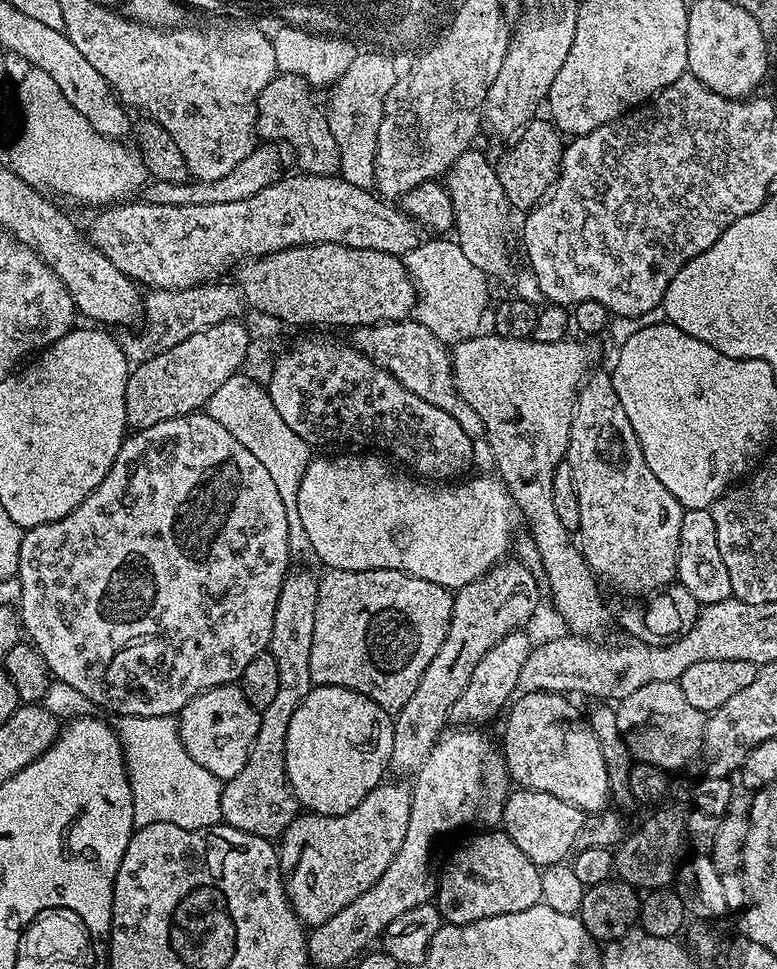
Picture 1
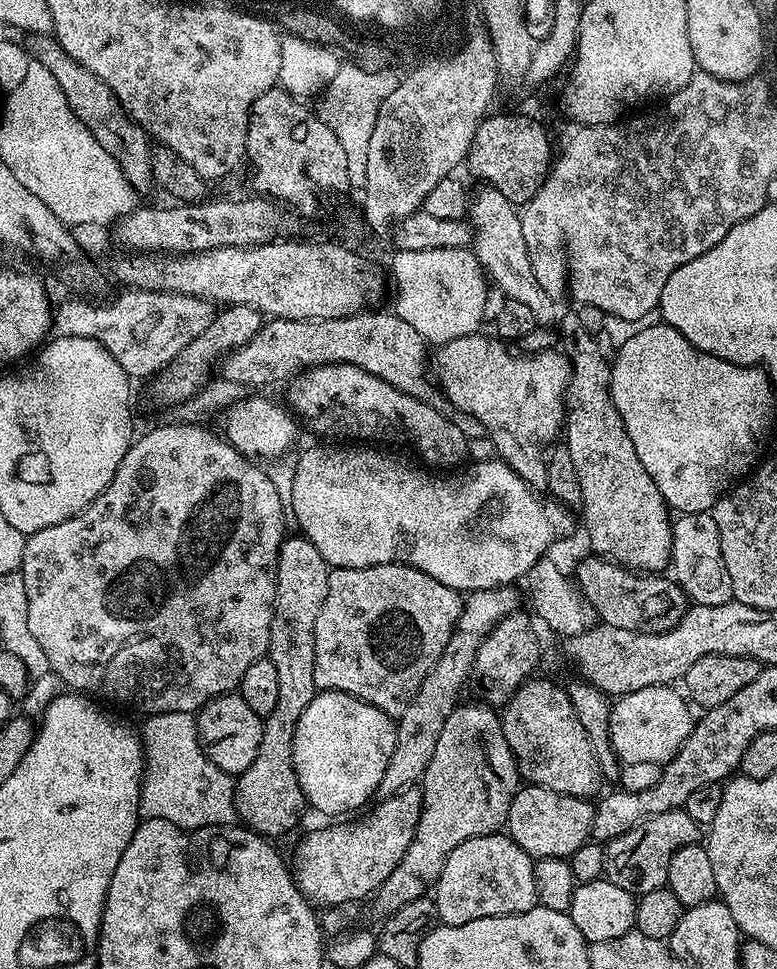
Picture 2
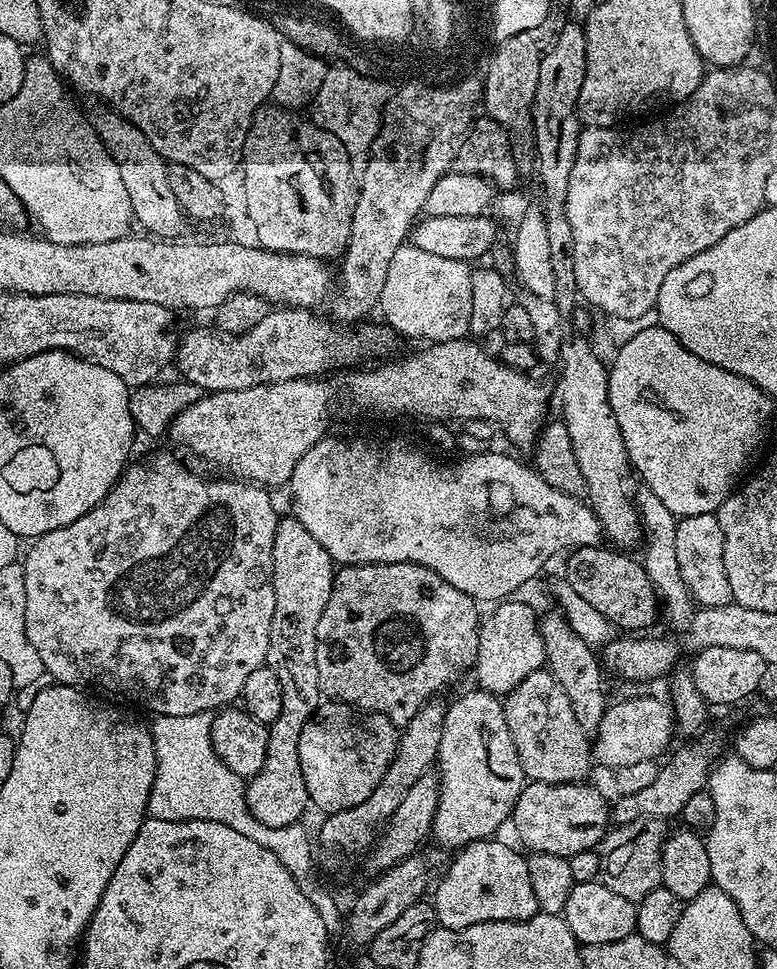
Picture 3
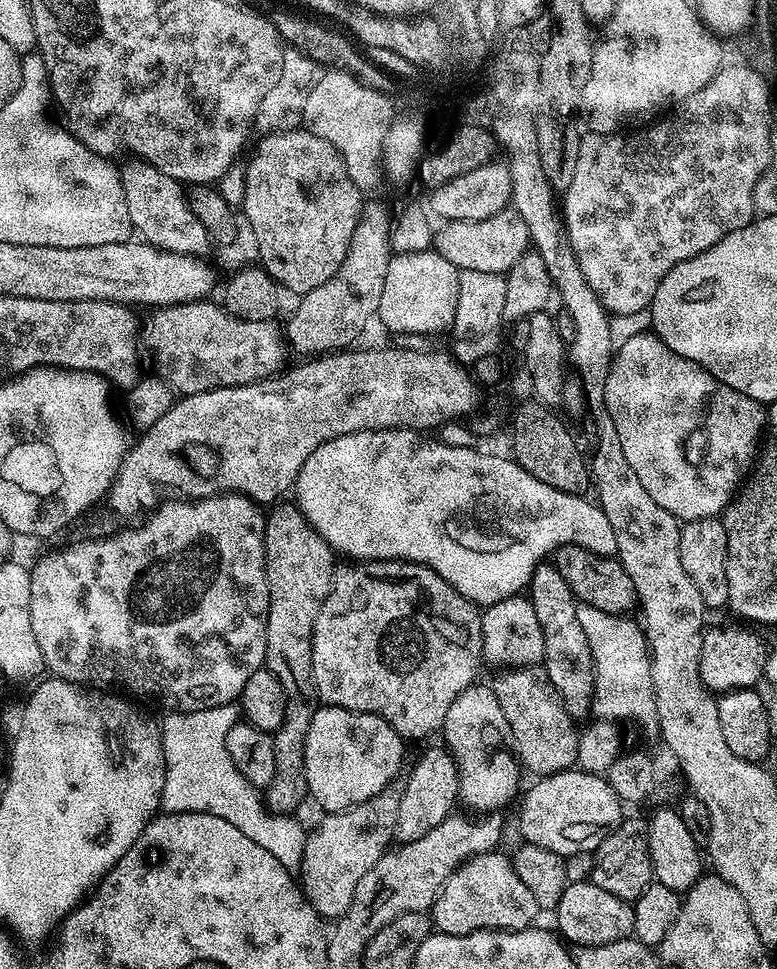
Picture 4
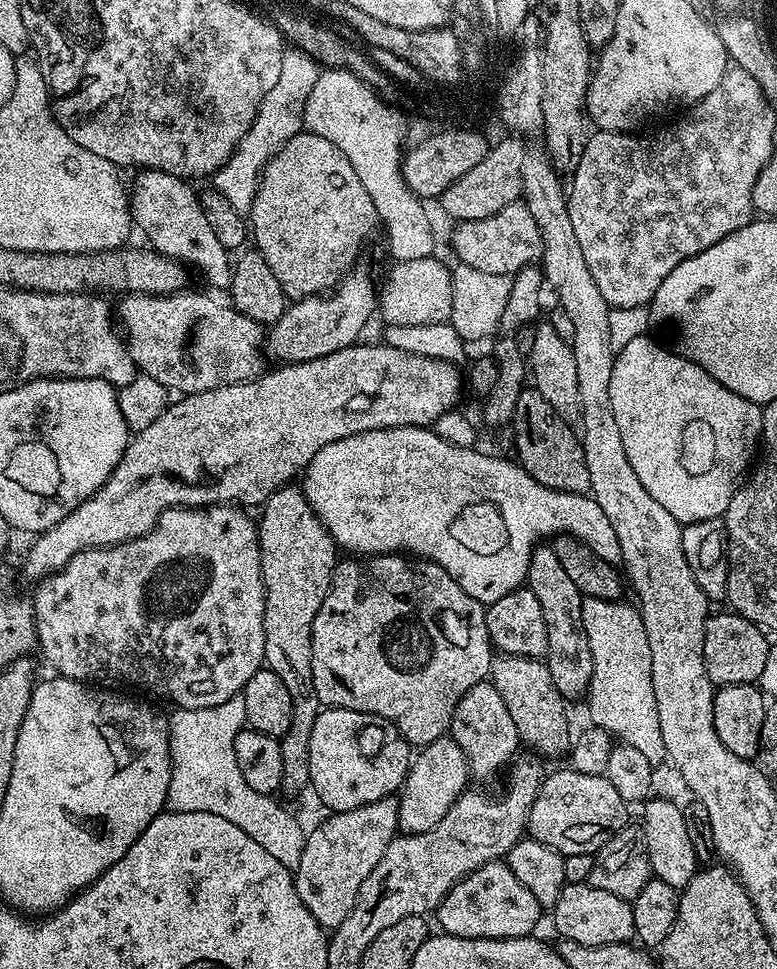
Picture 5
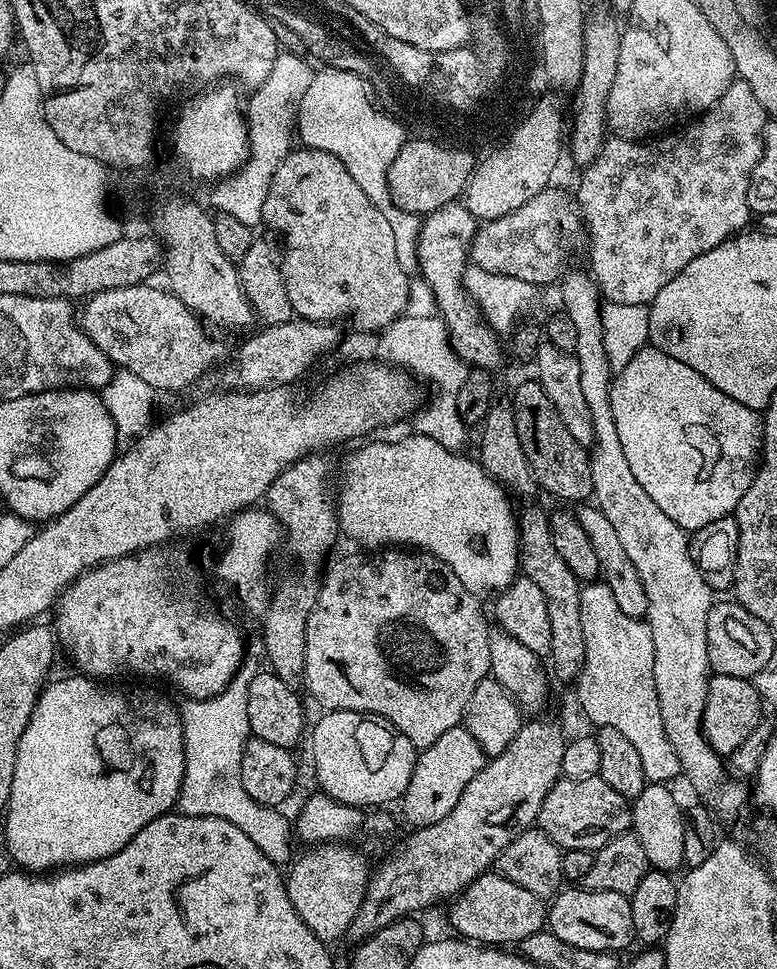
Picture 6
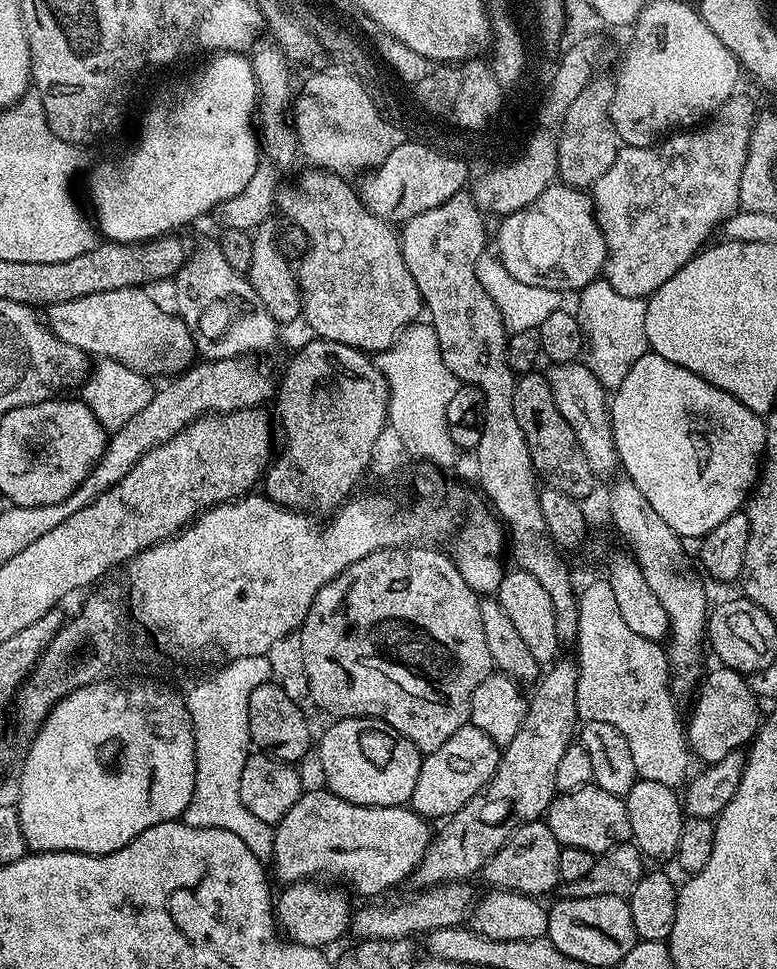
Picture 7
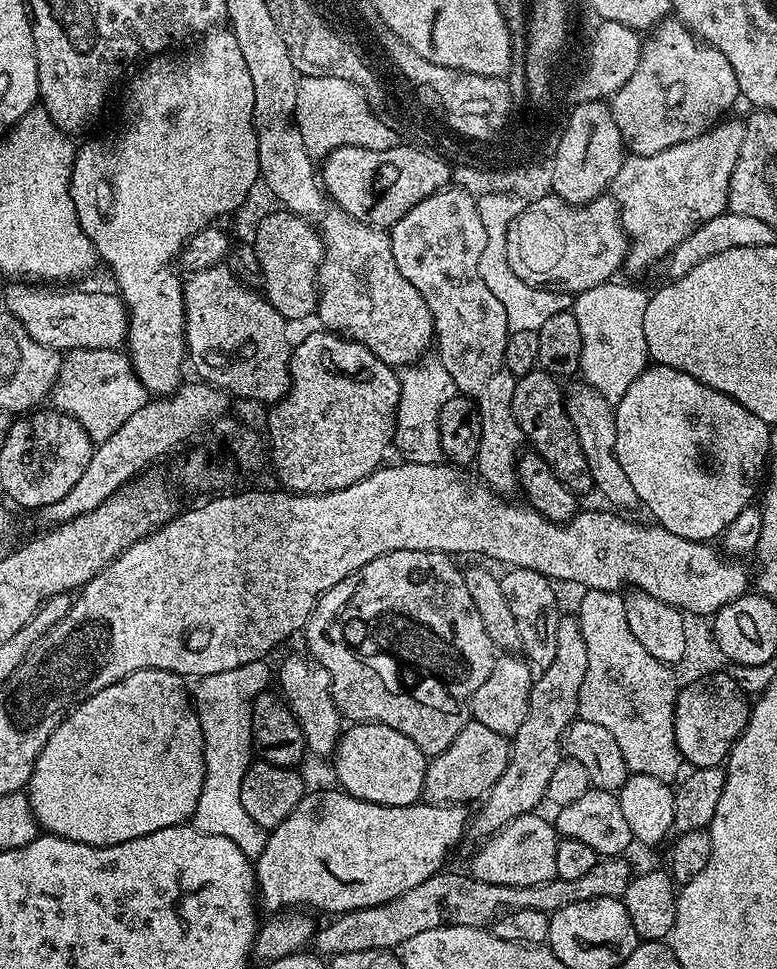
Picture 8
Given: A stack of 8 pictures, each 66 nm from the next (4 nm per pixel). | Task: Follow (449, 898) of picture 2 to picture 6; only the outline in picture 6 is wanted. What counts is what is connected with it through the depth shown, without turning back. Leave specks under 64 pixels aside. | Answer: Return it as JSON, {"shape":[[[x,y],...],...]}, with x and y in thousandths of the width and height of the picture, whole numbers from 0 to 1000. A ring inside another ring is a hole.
{"shape":[[[637,898],[615,905],[580,930],[582,958],[588,967],[624,976],[668,976],[682,964],[696,961],[703,954],[699,928],[673,914],[665,914]]]}

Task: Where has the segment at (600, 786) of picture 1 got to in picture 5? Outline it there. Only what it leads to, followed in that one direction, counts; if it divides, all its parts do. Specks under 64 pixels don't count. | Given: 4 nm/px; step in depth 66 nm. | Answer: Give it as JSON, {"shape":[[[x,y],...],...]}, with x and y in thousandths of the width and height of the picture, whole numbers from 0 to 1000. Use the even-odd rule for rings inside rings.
{"shape":[[[640,676],[633,682],[631,704],[646,716],[646,724],[651,724],[651,733],[656,733],[656,741],[662,745],[662,753],[667,753],[667,762],[677,773],[686,772],[689,779],[721,780],[732,775],[731,735],[728,723],[718,716],[718,708],[713,708],[713,700],[708,700],[708,691],[699,680],[687,677]]]}

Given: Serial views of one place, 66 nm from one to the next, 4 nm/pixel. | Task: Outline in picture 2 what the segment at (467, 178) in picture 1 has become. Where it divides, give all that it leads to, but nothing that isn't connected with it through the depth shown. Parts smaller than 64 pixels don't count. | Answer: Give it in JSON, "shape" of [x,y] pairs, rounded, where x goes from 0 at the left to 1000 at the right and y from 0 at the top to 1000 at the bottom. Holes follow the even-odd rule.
{"shape":[[[632,192],[610,198],[605,206],[601,226],[610,240],[606,258],[623,278],[627,288],[653,309],[662,312],[673,312],[687,324],[691,335],[710,336],[717,333],[717,311],[698,295],[692,295],[692,287],[687,287],[687,277],[682,275],[682,262],[677,258],[677,248],[672,246],[672,229],[665,212],[658,211],[644,197]],[[638,292],[638,293],[636,293]]]}

